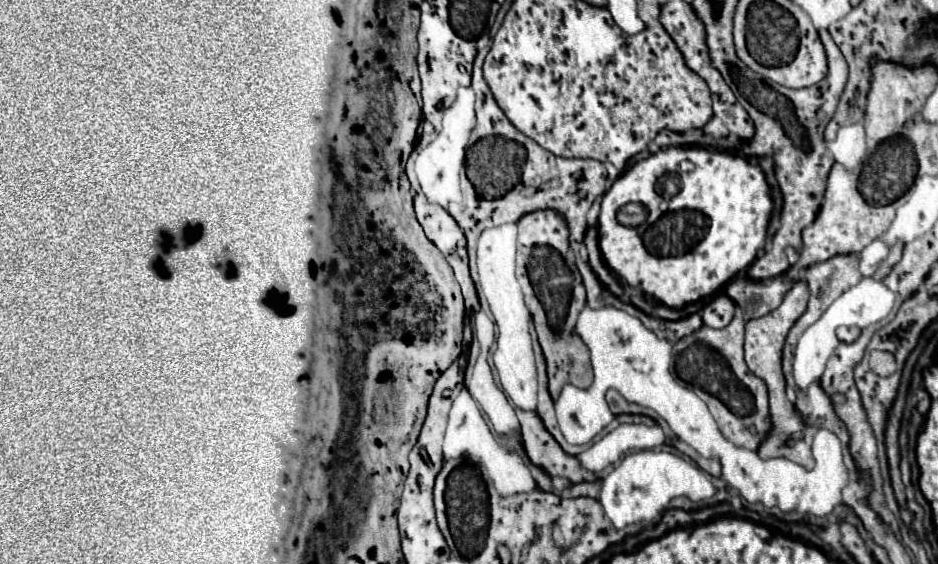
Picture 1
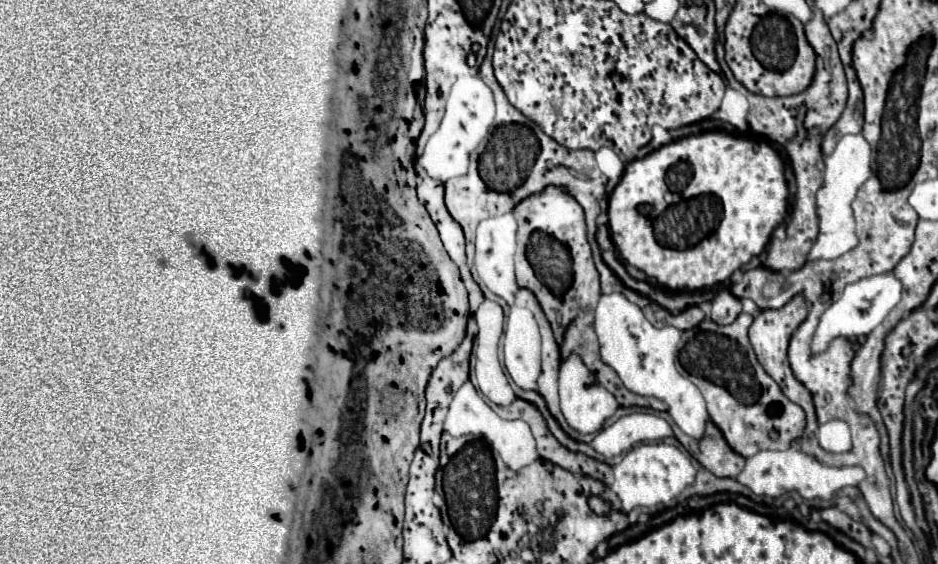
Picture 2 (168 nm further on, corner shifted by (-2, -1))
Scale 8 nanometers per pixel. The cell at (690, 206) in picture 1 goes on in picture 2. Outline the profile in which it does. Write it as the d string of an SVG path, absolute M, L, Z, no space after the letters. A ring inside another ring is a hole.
M726 131L704 133L704 135L694 135L694 137L684 137L680 141L672 141L668 145L662 145L660 149L652 151L650 155L646 155L642 159L630 161L626 165L626 171L624 171L620 183L614 187L614 191L612 191L610 199L608 199L608 219L610 219L608 225L612 229L612 243L616 245L618 255L628 265L634 265L636 269L640 269L642 273L646 273L648 279L654 279L656 283L660 283L662 287L666 287L672 293L678 293L678 291L696 293L696 291L700 291L704 287L712 287L716 283L724 283L726 279L730 279L730 275L734 271L738 271L752 257L758 257L764 251L764 247L766 247L772 231L786 217L786 209L788 209L786 197L788 197L788 187L786 187L786 179L784 179L784 163L780 159L780 155L772 149L770 143L762 141L758 145L758 149L754 149L754 141L742 139L742 137L734 137L734 135L730 135Z

